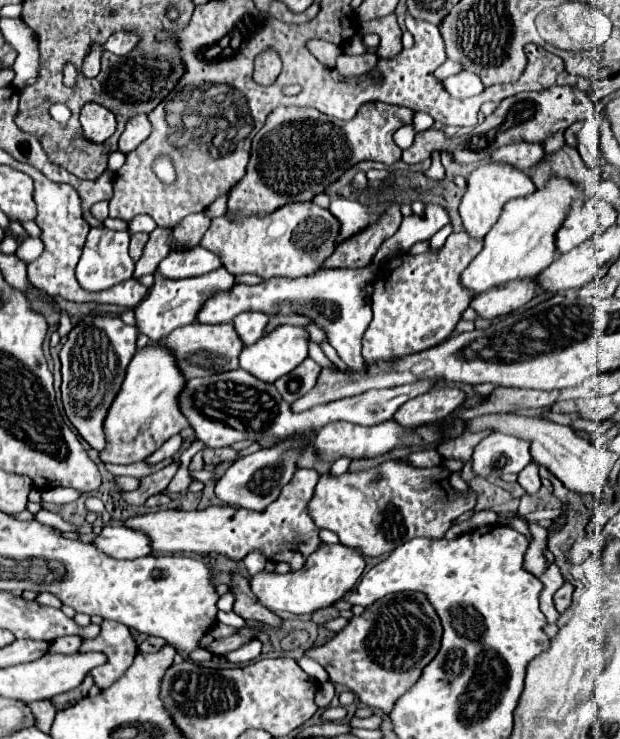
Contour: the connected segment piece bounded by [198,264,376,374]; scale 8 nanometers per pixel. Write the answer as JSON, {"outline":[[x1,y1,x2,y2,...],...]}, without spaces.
{"outline":[[370,264,362,270,318,270,312,276,302,276,298,280,268,280,258,286,238,284,238,288,230,292,222,292,206,302,206,308,198,314,198,322,206,324,222,324,232,322,232,318,244,310,262,310,266,314,272,312,306,312,320,328,326,330,328,342,336,348,338,356,356,372,366,374,366,362,362,358,362,336,372,320,370,296,374,292,376,266]]}

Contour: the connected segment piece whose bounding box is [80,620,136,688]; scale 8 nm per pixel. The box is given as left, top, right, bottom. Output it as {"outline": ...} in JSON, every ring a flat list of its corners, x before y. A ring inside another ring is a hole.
{"outline":[[104,620,100,636,94,640,86,640,86,648,80,648,80,650,106,652,108,664,94,668,94,672,90,674,94,676,94,682,98,688,108,688,130,668,136,656,136,640,132,638,130,630,124,624]]}

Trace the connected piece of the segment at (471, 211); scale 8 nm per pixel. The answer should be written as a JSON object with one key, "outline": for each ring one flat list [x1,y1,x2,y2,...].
{"outline":[[498,162,480,164,468,176,468,186,466,186,464,198,460,202,460,216,462,216,466,232,472,238,486,236,486,232,494,226,494,222,498,220,498,216,500,216,500,212,508,200,518,198,518,196,528,196,534,190,536,190,536,186,530,180,530,176,524,174,522,170,514,168,512,164,498,164]]}

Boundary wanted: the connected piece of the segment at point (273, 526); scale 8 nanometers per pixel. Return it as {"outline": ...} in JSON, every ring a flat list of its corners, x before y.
{"outline":[[298,468,294,478,282,488,280,496,262,512,236,508,236,506,208,506,200,512,198,510,194,510,194,512,162,510,162,512,152,512,152,514,144,514,144,516,134,516,126,522,126,526,146,532,154,544,154,552,196,552,196,554,204,554,204,556,224,556,230,560,244,560,246,554,256,550,266,560,276,562,276,564,284,562,290,566,290,572,296,572,296,570,304,568,306,558,322,546,322,540,318,536,320,528,314,524,314,520,308,514,308,502,312,500,316,482,318,482,316,470]]}

